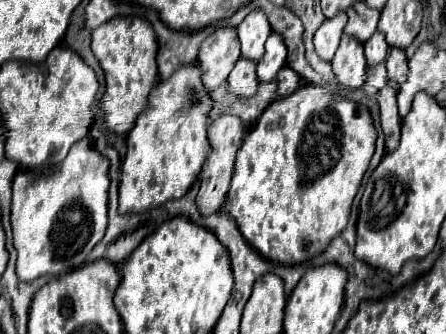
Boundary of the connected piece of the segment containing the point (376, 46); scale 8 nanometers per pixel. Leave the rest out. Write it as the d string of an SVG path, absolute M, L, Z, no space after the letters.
M375 31L371 35L369 41L363 43L365 47L365 57L367 57L367 65L377 65L383 63L387 53L389 53L389 45L385 41L385 35L381 35L381 31Z

